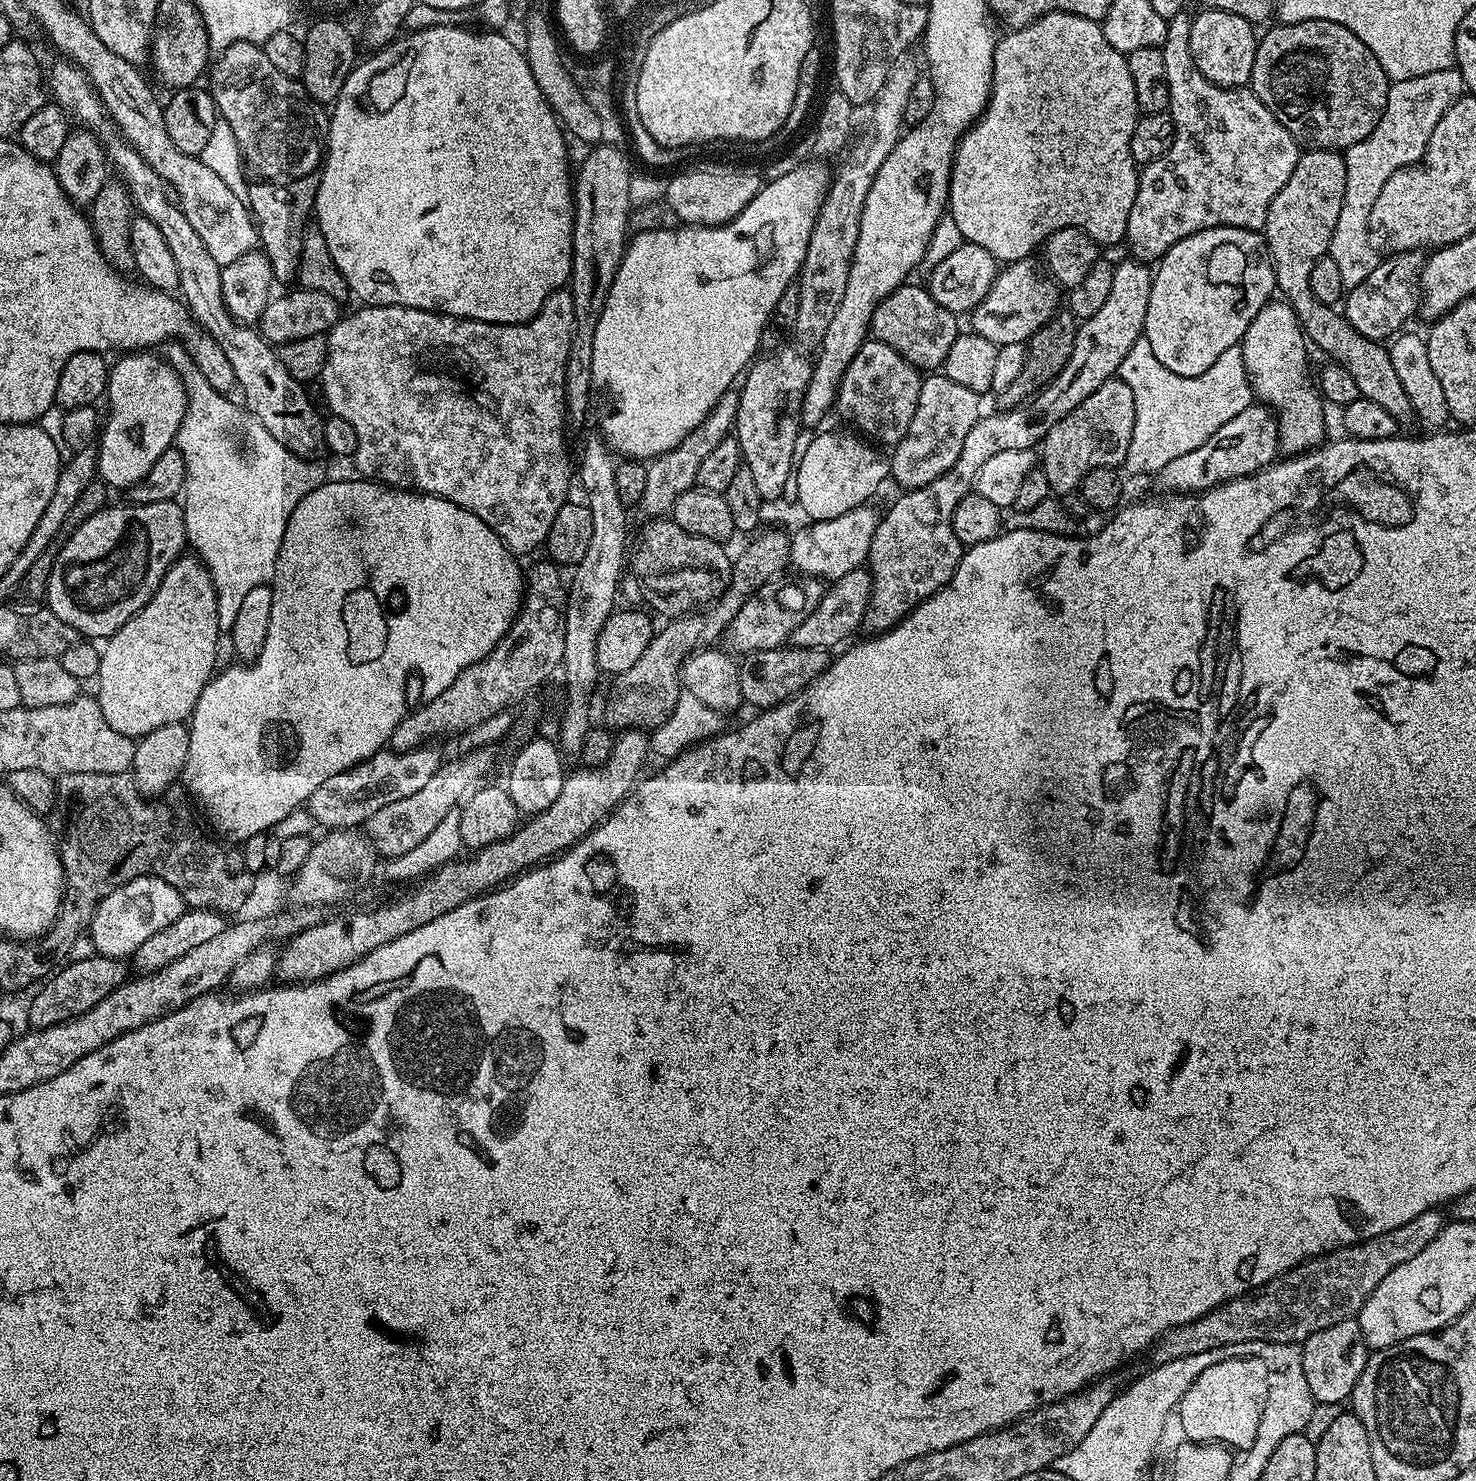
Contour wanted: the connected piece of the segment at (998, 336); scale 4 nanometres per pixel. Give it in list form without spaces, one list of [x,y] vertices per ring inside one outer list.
[[[1028,260],[1005,263],[997,271],[996,280],[990,286],[990,294],[986,294],[980,305],[972,309],[971,331],[982,338],[990,338],[990,342],[997,346],[1024,344],[1050,317],[1055,316],[1058,311],[1056,303],[1059,300],[1061,303],[1062,300],[1061,293],[1057,285],[1039,267],[1037,268]]]

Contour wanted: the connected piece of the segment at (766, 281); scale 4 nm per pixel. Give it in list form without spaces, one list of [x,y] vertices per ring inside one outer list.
[[[816,162],[813,168],[804,164],[801,168],[792,168],[789,172],[782,173],[777,180],[772,180],[769,184],[767,181],[761,187],[760,193],[748,203],[746,210],[742,210],[742,214],[735,216],[729,224],[719,224],[716,228],[653,226],[647,230],[637,231],[631,237],[620,260],[618,274],[614,274],[614,286],[610,286],[610,294],[606,294],[606,306],[602,306],[602,318],[598,318],[598,330],[594,330],[592,404],[594,416],[600,419],[599,435],[603,436],[604,443],[613,453],[630,460],[648,462],[661,456],[666,450],[674,450],[674,446],[678,446],[678,442],[682,442],[682,438],[686,438],[686,434],[690,434],[690,430],[694,430],[694,426],[698,426],[702,418],[710,414],[718,398],[722,398],[722,394],[729,391],[737,383],[741,373],[753,363],[754,357],[761,351],[760,336],[772,316],[774,306],[778,306],[778,298],[782,298],[782,290],[786,290],[786,286],[790,286],[800,275],[800,264],[806,258],[806,250],[810,246],[810,234],[814,230],[816,214],[820,211],[828,193],[830,172],[820,164],[823,163]]]

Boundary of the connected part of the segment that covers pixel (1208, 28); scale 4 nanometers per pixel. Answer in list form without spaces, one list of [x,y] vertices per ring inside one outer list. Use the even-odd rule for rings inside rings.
[[[1204,8],[1192,16],[1190,26],[1190,54],[1194,54],[1194,66],[1223,88],[1243,88],[1252,79],[1254,54],[1258,43],[1254,26],[1238,14],[1226,14],[1226,10]]]

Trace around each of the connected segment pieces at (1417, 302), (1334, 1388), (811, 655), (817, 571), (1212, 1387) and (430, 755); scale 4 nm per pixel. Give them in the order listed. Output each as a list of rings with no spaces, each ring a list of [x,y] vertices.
[[[1420,250],[1393,251],[1388,255],[1392,256],[1385,255],[1380,264],[1370,270],[1370,278],[1366,278],[1366,282],[1362,282],[1357,288],[1351,289],[1342,301],[1342,315],[1350,321],[1354,330],[1377,342],[1395,337],[1415,312],[1417,315],[1422,304],[1425,253]]]
[[[1359,1319],[1334,1322],[1334,1326],[1310,1334],[1310,1338],[1302,1341],[1302,1371],[1306,1373],[1306,1386],[1310,1386],[1313,1401],[1343,1405],[1351,1397],[1369,1355],[1370,1349],[1364,1341]]]
[[[785,646],[774,650],[758,650],[747,653],[739,661],[740,685],[744,695],[744,704],[753,704],[756,710],[772,708],[784,700],[801,692],[814,683],[826,671],[830,663],[830,652],[826,648],[798,648]]]
[[[863,506],[850,510],[846,514],[841,514],[838,518],[830,521],[811,521],[805,523],[805,528],[800,528],[795,533],[791,533],[790,539],[790,564],[794,569],[800,571],[801,577],[814,576],[817,580],[831,582],[842,578],[842,574],[850,574],[850,570],[861,567],[868,559],[870,542],[874,538],[874,530],[880,524],[881,513],[875,512],[872,506]]]
[[[1253,1358],[1230,1359],[1205,1366],[1190,1390],[1180,1399],[1180,1407],[1176,1411],[1182,1436],[1189,1442],[1218,1443],[1232,1450],[1247,1451],[1257,1438],[1265,1403],[1262,1394],[1252,1396],[1252,1386],[1258,1384],[1258,1376],[1254,1376],[1254,1372],[1258,1372],[1258,1366]]]
[[[436,746],[415,748],[409,752],[381,750],[366,758],[358,766],[346,770],[342,774],[334,774],[334,778],[322,782],[314,794],[310,794],[307,802],[308,813],[321,829],[335,830],[338,828],[359,829],[367,825],[368,820],[382,806],[390,806],[390,802],[398,802],[414,794],[434,775],[442,763],[442,755]]]

